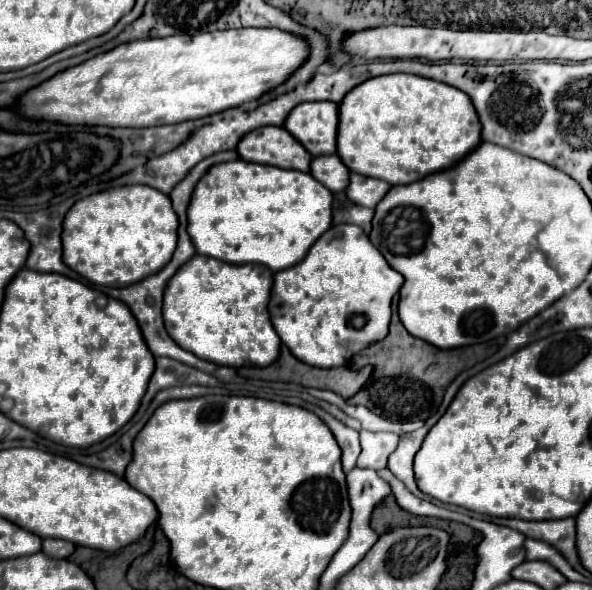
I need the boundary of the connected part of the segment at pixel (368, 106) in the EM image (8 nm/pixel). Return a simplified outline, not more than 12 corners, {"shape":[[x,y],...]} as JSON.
{"shape":[[380,75],[338,105],[352,173],[408,185],[482,127],[460,89]]}

